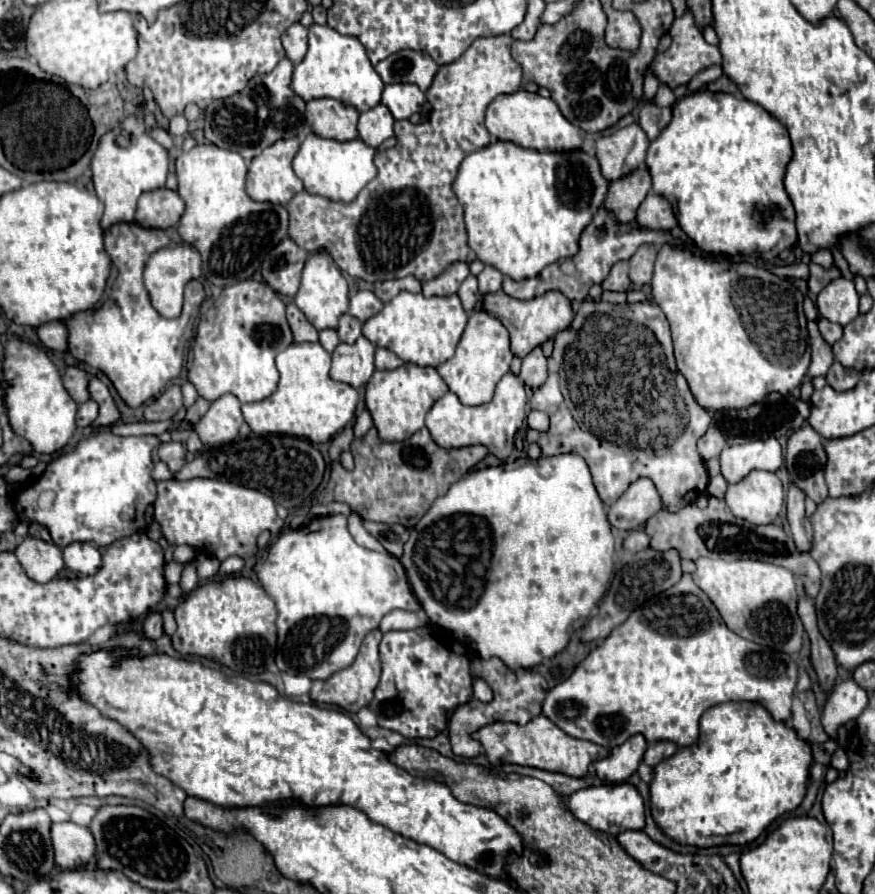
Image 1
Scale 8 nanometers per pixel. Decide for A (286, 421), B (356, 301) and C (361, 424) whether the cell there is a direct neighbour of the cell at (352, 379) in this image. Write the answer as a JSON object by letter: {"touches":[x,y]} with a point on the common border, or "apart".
{"A":{"touches":[337,380]},"B":"apart","C":"apart"}

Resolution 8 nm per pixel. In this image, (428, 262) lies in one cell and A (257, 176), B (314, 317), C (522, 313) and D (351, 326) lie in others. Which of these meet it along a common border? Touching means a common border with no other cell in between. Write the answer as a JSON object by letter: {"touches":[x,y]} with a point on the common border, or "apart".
{"A":{"touches":[293,196]},"B":{"touches":[332,258]},"C":"apart","D":"apart"}

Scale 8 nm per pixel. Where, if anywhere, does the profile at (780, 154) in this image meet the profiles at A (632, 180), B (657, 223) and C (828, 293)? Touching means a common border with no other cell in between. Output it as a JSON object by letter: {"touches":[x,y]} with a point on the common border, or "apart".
{"A":{"touches":[650,175]},"B":{"touches":[672,204]},"C":"apart"}

